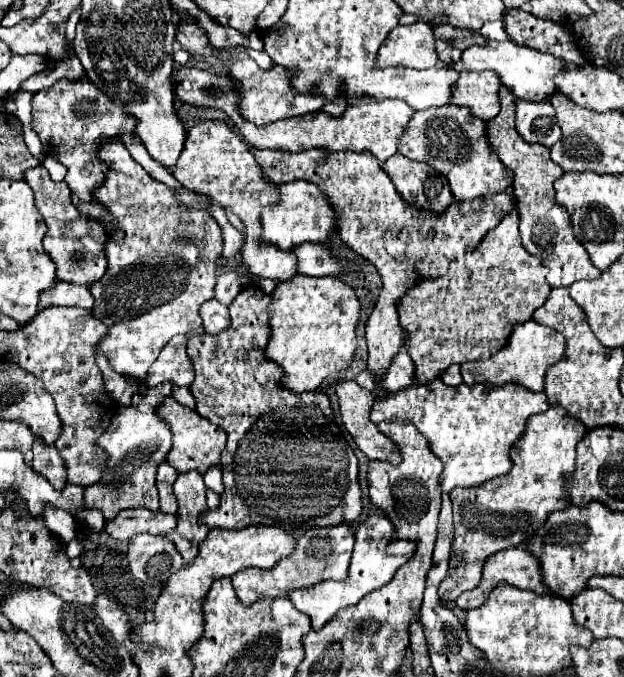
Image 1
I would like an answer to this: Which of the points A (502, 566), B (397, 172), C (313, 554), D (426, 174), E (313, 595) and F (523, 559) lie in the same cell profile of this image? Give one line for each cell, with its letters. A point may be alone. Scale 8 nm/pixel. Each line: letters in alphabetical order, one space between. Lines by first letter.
A F
B D
C
E

